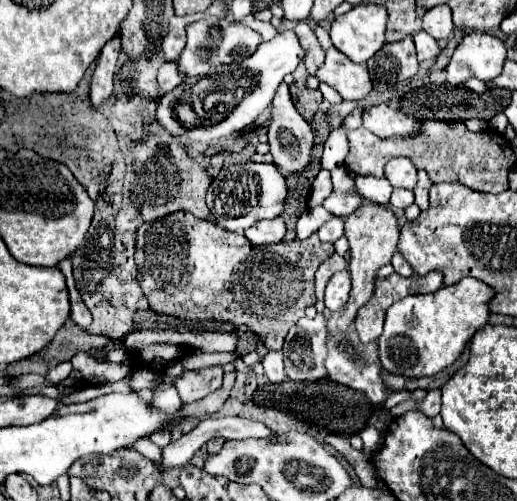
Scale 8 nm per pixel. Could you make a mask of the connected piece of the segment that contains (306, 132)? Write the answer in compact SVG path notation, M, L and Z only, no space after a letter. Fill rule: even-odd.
M286 82L278 86L276 96L272 100L272 114L268 124L268 142L270 142L270 154L274 156L274 164L280 168L282 174L302 172L310 162L310 150L314 144L314 134L310 124L300 116L300 112L294 108L294 102L290 98L290 90Z

